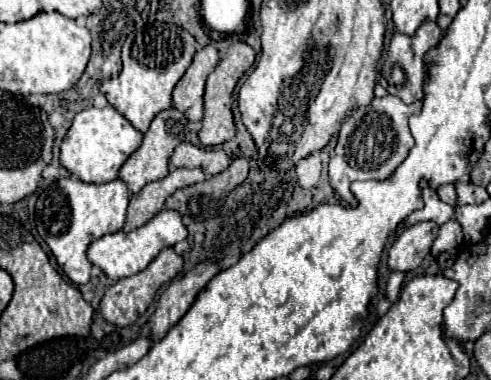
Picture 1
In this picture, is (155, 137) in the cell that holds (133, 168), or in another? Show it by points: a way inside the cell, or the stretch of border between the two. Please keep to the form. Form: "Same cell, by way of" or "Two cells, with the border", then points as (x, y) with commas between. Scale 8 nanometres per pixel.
Same cell, by way of (149, 141)

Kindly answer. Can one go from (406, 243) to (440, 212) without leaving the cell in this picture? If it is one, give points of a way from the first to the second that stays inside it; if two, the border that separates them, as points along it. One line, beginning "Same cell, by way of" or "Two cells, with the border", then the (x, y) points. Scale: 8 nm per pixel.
Two cells, with the border (402, 227), (409, 227), (410, 225), (421, 223), (422, 221), (433, 221), (440, 226)

